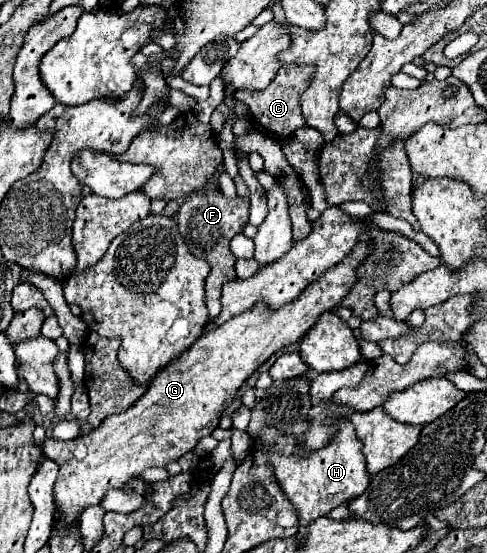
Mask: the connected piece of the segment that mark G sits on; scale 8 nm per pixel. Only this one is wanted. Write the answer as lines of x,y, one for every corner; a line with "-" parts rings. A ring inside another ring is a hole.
362,235
362,243
356,245
352,255
308,285
300,299
280,307
278,311
256,305
254,309
204,333
200,341
170,363
168,369
158,373
144,397
128,411
106,417
100,427
72,441
46,437
44,453
60,467
60,475
54,483
54,513
58,519
54,519
52,527
76,527
82,511
90,505
98,505
110,489
126,489
130,479
138,479
138,473
150,467
168,467
184,453
192,451
202,437
210,435
244,379
272,353
284,345
300,341
324,311
334,309
338,301
342,301
356,281
356,265
368,255
368,241
370,237

